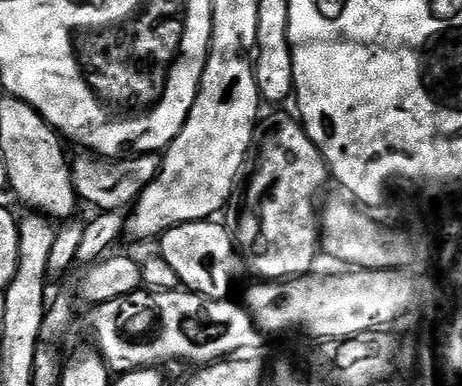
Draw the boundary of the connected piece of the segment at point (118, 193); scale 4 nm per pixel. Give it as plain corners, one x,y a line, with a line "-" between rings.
87,151
73,156
70,164
72,167
72,186
77,198
88,205
93,205
93,210
105,213
119,213
136,204
137,199
154,183
160,173
164,162
160,153
138,153
130,157
109,159
98,157

